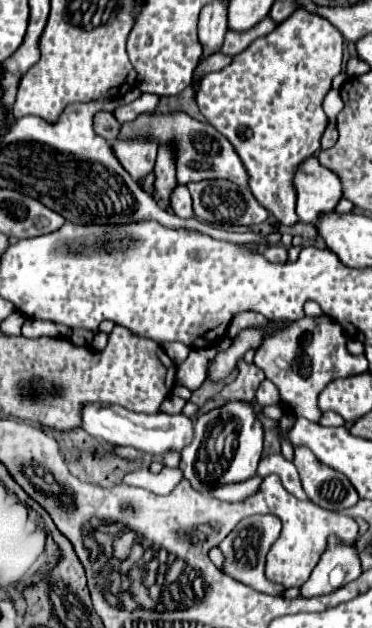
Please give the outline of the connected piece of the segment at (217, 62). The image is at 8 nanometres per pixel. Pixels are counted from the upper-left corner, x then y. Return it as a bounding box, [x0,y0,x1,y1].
[192,54,232,84]

